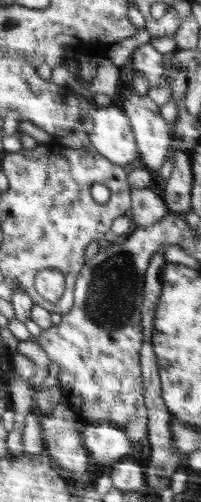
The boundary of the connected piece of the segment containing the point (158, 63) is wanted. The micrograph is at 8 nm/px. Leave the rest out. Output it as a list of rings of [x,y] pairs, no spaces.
[[[144,44],[138,47],[131,57],[134,69],[148,80],[152,88],[157,89],[162,86],[162,76],[168,75],[168,66],[165,63],[163,54],[156,51],[152,44]]]

